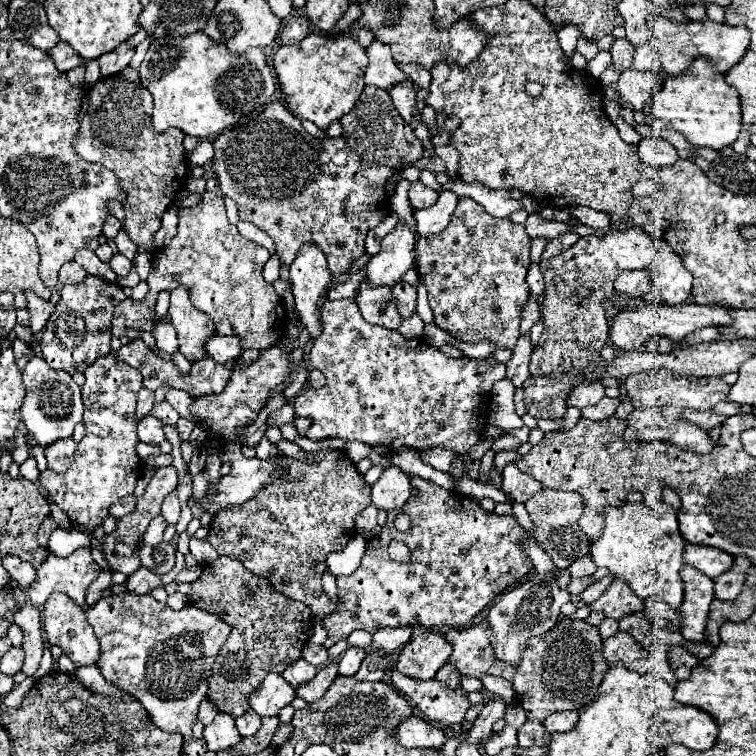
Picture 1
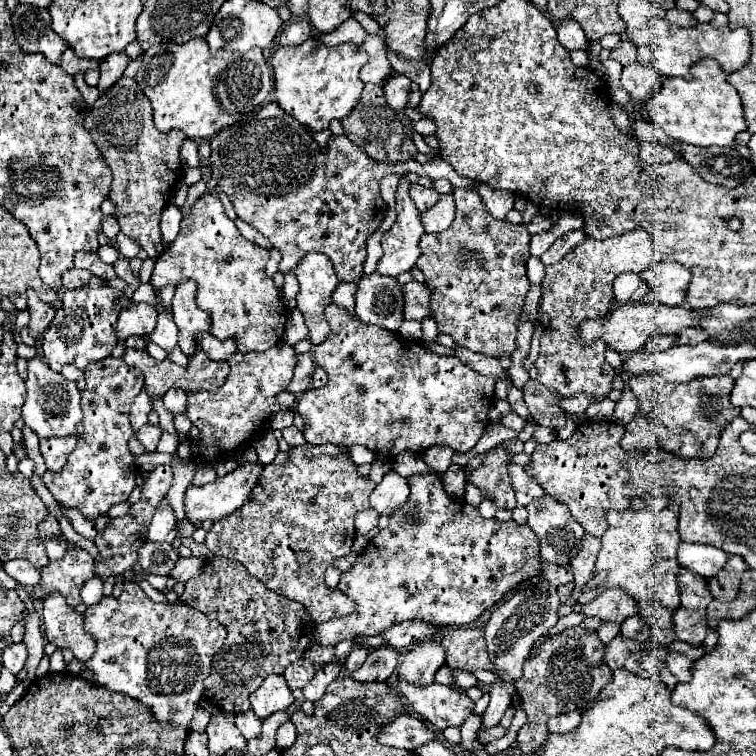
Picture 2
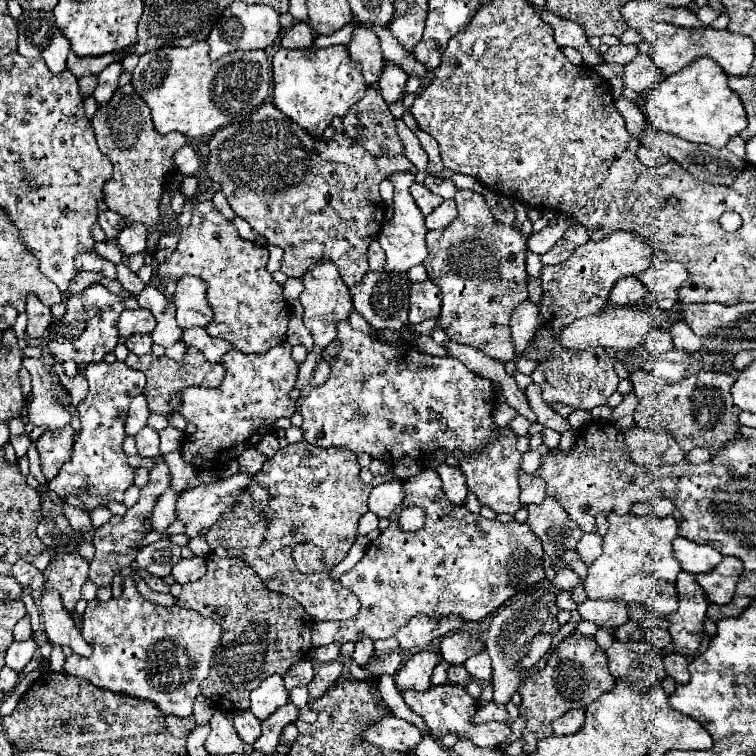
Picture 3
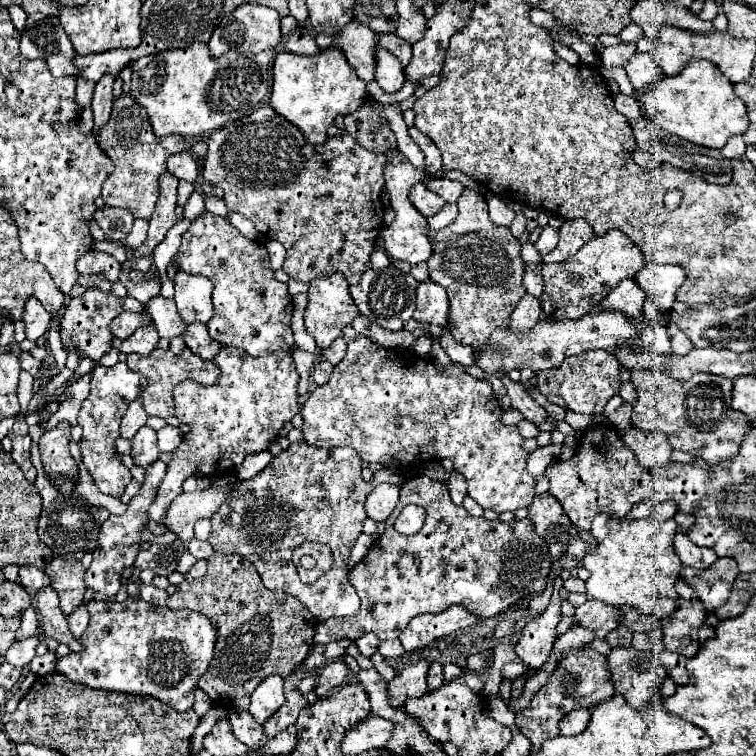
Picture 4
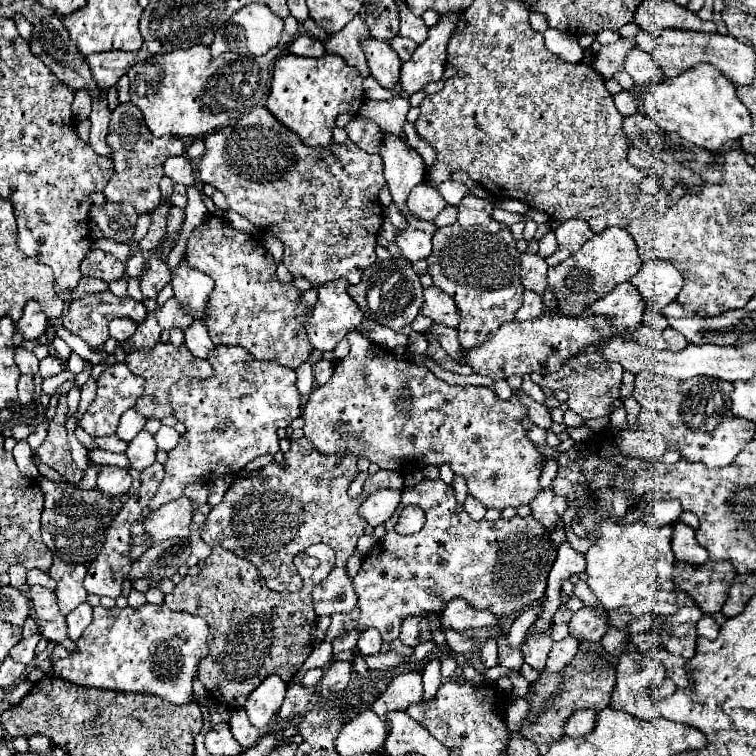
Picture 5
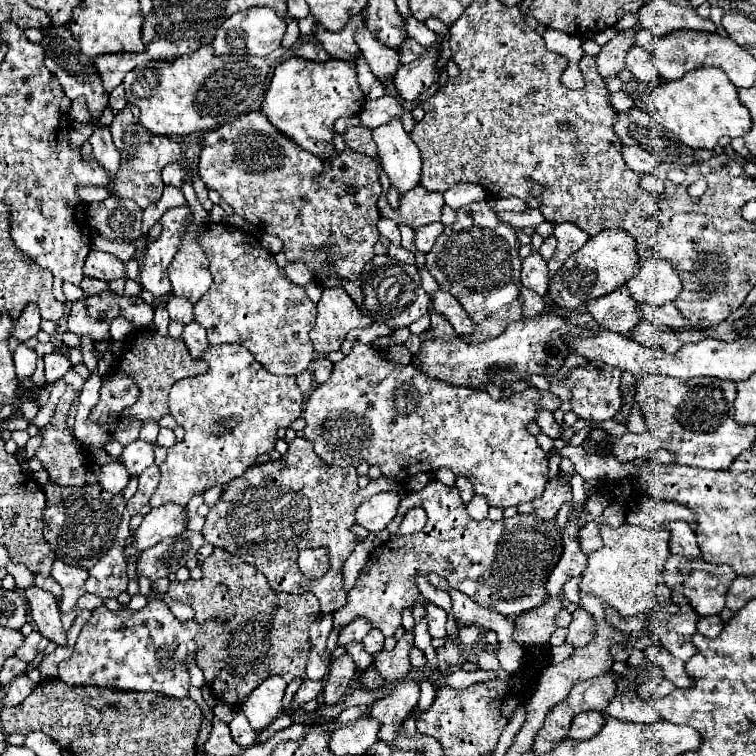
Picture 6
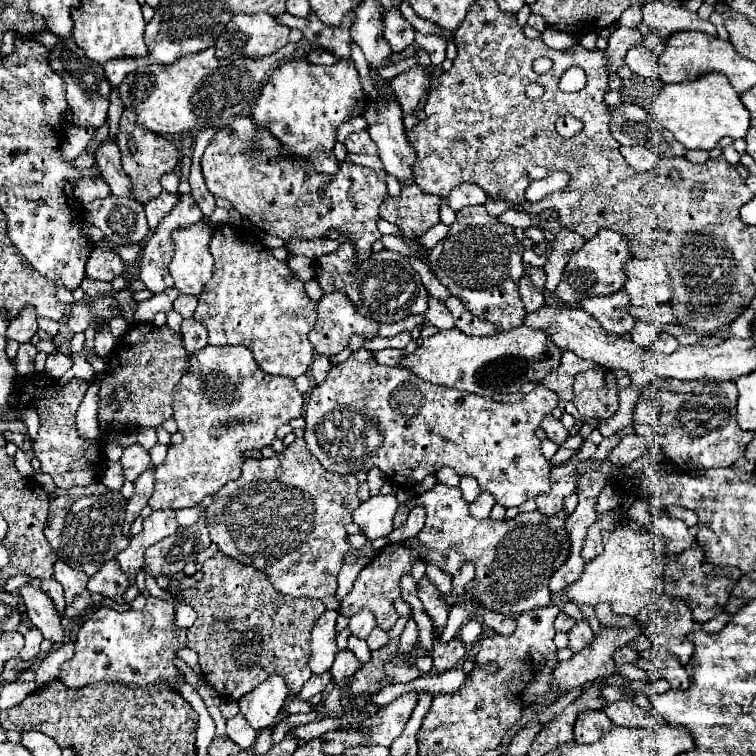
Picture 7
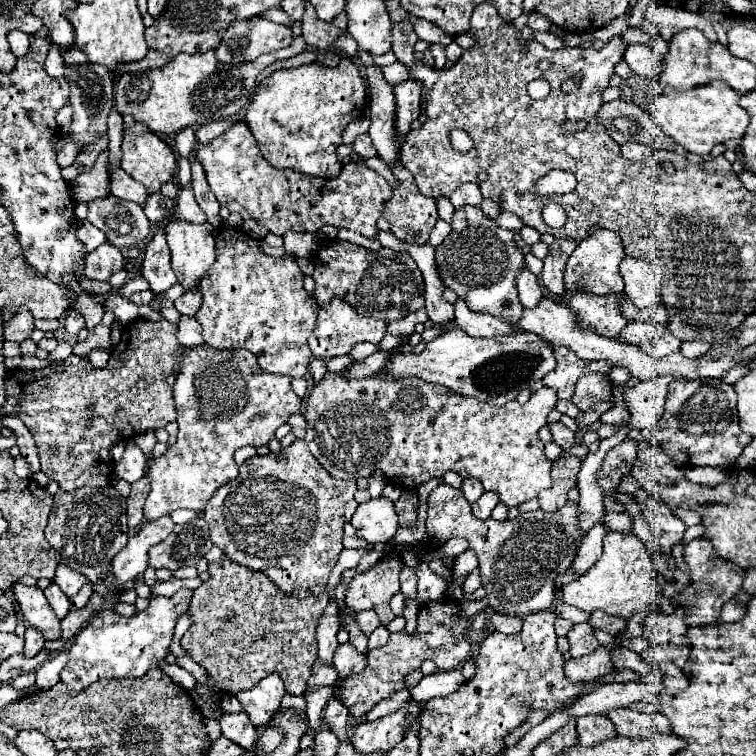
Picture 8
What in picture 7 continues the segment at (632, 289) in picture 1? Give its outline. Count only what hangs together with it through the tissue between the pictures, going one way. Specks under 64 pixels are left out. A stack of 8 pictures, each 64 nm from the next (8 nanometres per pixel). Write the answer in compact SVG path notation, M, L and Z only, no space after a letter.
M624 290L610 296L592 296L580 300L580 308L588 312L608 334L616 336L630 332L636 324L636 318L630 318L630 314L626 314L626 306L628 298Z

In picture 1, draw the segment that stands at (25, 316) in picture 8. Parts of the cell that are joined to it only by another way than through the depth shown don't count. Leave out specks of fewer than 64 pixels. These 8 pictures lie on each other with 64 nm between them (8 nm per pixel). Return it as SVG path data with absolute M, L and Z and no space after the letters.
M26 290L26 298L28 298L28 312L30 312L30 330L32 334L38 334L46 326L50 314L54 312L54 304L38 298L30 290Z

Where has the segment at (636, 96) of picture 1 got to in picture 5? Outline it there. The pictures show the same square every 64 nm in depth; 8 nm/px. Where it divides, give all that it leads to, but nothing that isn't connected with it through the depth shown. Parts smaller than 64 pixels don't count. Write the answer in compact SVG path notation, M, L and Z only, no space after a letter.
M632 48L628 52L624 68L634 78L634 84L638 84L638 86L652 84L662 76L662 70L658 70L658 66L654 66L652 56L640 48Z

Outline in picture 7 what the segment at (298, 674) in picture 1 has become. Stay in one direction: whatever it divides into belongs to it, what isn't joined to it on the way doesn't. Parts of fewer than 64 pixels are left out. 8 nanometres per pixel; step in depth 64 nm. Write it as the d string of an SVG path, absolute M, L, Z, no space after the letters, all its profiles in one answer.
M322 672L322 674L312 674L310 680L304 684L302 692L300 692L300 698L304 700L310 700L312 696L324 692L324 688L330 684L330 672Z

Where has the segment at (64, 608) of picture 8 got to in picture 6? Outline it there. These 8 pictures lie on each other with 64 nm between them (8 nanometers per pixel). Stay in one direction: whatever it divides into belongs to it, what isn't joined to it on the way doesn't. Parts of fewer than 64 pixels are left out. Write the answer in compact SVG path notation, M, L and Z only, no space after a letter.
M34 576L34 582L36 582L36 586L38 588L42 588L42 590L48 590L56 600L60 600L60 596L62 596L62 588L60 588L60 584L54 580L54 578L42 578L42 576Z

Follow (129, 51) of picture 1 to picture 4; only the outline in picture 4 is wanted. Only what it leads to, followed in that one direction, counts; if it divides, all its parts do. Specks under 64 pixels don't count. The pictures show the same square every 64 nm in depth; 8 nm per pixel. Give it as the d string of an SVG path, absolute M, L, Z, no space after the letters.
M106 74L106 78L102 78L96 84L96 90L94 90L94 98L92 98L92 114L94 114L92 136L96 140L98 140L100 128L108 122L110 112L112 112L112 84L114 84L114 78L110 78L110 74Z

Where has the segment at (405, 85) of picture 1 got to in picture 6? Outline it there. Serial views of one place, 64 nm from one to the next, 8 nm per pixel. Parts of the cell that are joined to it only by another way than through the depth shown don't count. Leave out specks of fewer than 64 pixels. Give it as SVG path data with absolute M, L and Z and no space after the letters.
M358 30L356 32L356 44L362 52L362 56L366 58L370 70L378 76L378 78L392 78L400 66L400 56L396 50L388 48L386 44L382 44L374 32L370 30Z

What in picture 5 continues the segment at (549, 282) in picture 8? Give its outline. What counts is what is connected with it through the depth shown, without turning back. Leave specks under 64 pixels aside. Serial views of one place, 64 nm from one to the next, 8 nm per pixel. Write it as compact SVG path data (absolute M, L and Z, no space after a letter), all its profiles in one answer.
M566 220L562 222L556 230L556 240L558 240L558 250L546 258L548 266L558 266L562 260L566 260L568 256L572 256L586 240L590 240L594 234L590 230L590 226L586 226L586 222L582 220Z

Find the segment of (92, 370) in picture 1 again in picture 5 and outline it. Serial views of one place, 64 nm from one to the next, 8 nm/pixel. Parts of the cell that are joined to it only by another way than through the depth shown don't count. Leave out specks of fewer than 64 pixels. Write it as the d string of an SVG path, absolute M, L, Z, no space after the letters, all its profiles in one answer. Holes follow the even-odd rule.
M114 364L110 366L100 378L98 378L98 394L96 394L96 400L90 404L88 412L84 414L84 418L80 420L80 426L94 438L98 436L114 436L116 432L116 426L118 426L118 420L120 416L132 408L136 404L136 400L142 396L142 390L144 390L144 382L142 378L134 376L126 364ZM98 466L98 488L106 494L118 496L126 494L132 484L132 476L126 468L118 466Z

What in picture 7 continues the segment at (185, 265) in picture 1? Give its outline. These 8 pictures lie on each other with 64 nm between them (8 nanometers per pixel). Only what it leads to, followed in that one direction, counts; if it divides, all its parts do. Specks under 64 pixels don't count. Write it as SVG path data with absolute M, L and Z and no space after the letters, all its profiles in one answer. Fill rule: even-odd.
M240 228L234 236L222 230L214 232L210 240L214 256L212 280L199 296L194 318L208 330L208 344L212 346L246 346L252 350L258 366L268 374L298 378L306 374L314 360L314 348L308 342L308 332L316 324L316 302L304 292L304 282L292 274L286 260L276 260L268 250L264 252L256 236ZM116 316L116 318L112 318L112 320L110 320L110 328L112 328L114 338L122 338L122 334L126 334L126 332L128 332L130 324L128 324L124 318Z

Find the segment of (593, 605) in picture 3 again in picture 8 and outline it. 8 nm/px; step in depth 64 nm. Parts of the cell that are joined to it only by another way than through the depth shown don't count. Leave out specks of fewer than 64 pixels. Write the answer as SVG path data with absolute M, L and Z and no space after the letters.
M574 624L574 628L568 632L570 640L570 654L572 658L582 658L584 654L592 654L600 644L594 636L594 628L590 624Z

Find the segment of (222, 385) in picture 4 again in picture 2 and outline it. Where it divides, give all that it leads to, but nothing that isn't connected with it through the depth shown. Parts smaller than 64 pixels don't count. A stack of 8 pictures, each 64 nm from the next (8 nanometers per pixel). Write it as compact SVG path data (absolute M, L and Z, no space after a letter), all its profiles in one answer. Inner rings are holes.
M290 344L274 346L266 352L236 352L228 358L230 374L224 386L216 392L188 392L186 418L198 426L200 438L190 440L192 458L204 462L224 462L244 448L254 432L262 432L268 426L268 420L276 412L286 412L286 406L276 406L276 396L284 392L294 376L296 352ZM164 498L164 500L158 504L158 508L156 508L156 512L154 512L154 518L152 518L152 522L150 522L148 540L152 540L152 542L164 540L166 534L168 534L174 526L176 526L176 516L174 516L174 512L172 512L172 508L170 508L170 502Z

